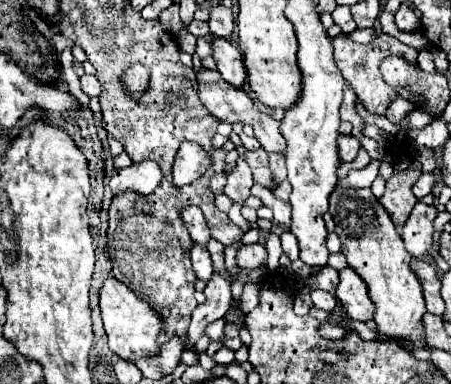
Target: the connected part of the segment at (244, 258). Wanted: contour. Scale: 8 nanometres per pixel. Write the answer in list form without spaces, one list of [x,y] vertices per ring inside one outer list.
[[[242,244],[236,252],[236,262],[240,268],[258,268],[266,264],[266,248],[262,244]]]

